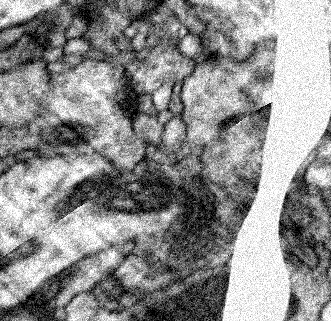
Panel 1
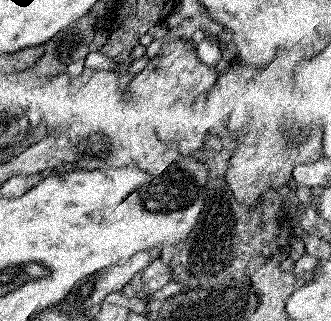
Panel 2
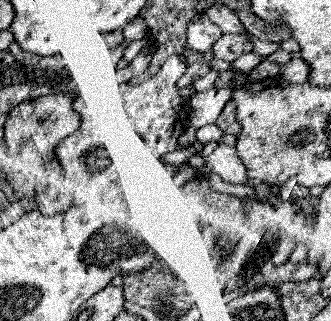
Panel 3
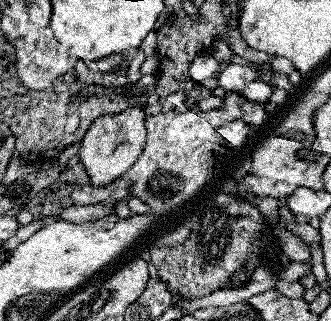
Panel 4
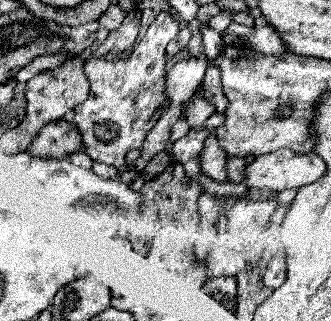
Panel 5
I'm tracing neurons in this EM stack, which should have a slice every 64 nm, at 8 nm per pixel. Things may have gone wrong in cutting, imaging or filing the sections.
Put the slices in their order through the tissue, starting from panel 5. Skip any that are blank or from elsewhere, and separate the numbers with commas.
5, 3, 4, 1, 2

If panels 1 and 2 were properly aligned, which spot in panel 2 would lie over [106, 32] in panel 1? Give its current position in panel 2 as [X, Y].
[124, 42]

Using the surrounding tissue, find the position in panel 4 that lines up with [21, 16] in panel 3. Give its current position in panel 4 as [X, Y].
[66, 19]

